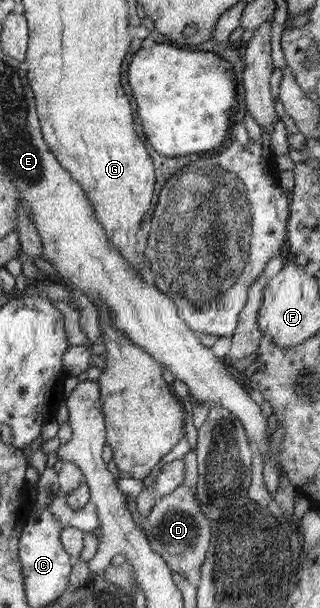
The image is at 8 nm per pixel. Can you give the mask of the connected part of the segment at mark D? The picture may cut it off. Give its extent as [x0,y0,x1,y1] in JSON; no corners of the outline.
[144,485,213,582]

